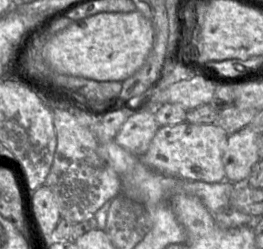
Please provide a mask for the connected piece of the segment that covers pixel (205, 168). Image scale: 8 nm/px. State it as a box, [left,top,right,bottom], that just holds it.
[139,122,228,183]

